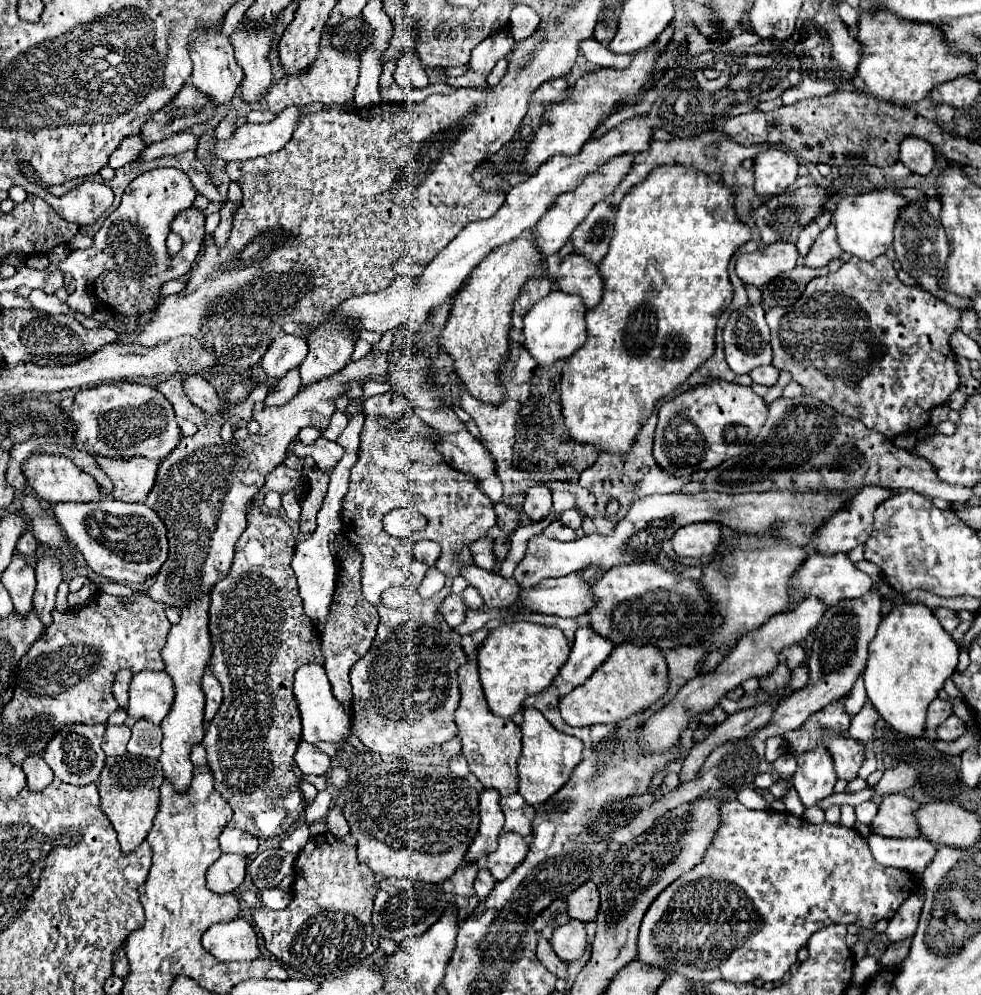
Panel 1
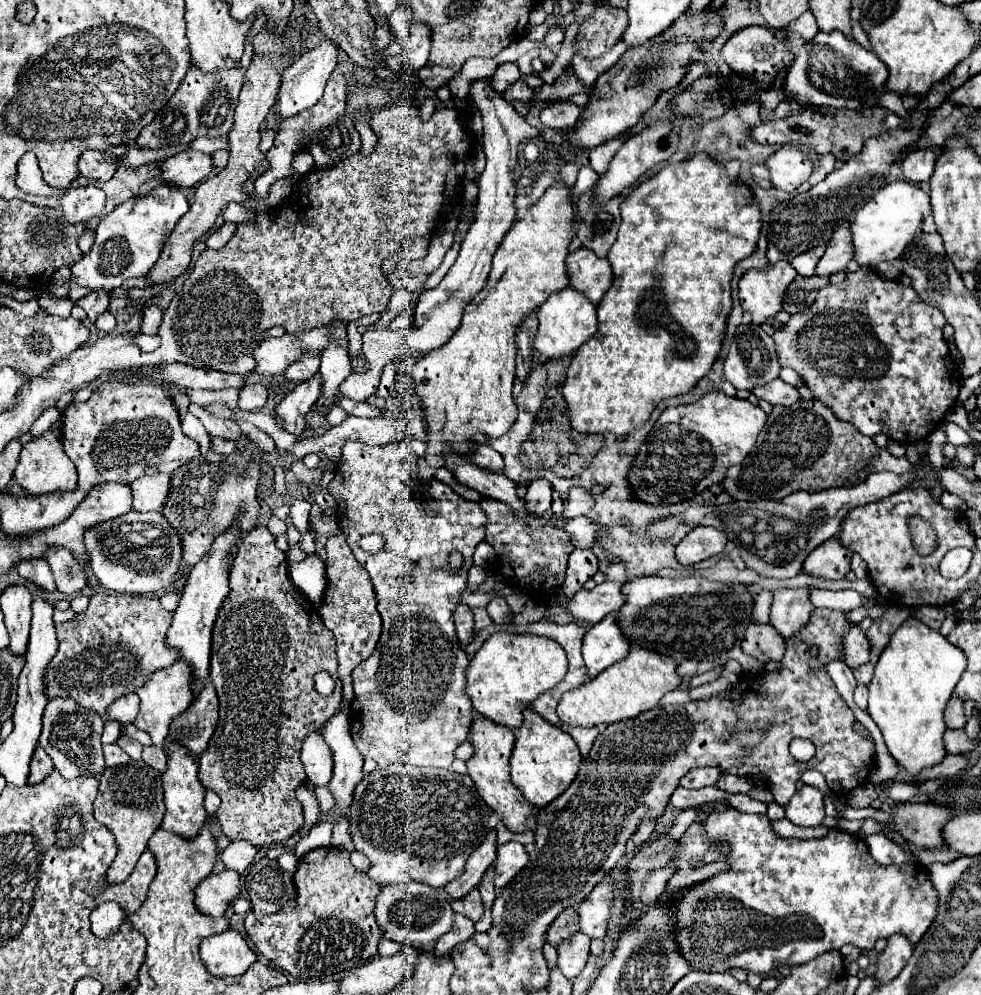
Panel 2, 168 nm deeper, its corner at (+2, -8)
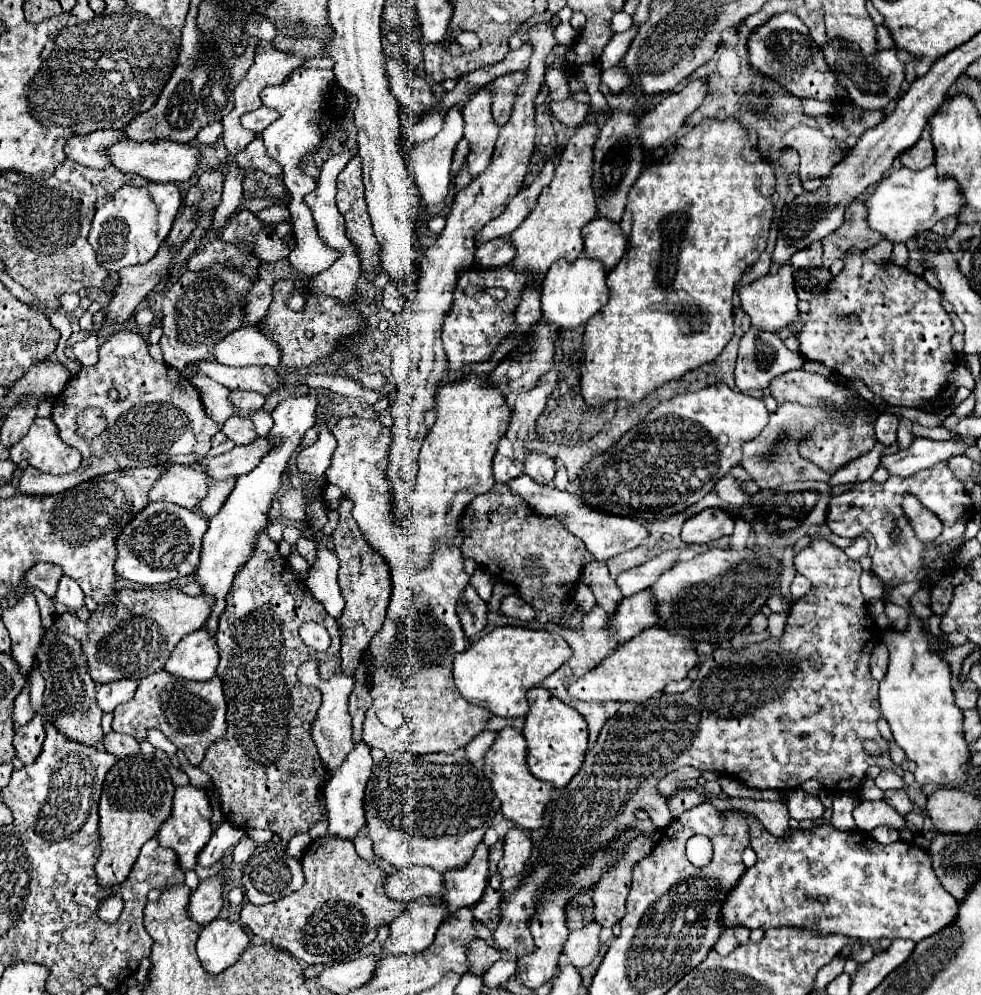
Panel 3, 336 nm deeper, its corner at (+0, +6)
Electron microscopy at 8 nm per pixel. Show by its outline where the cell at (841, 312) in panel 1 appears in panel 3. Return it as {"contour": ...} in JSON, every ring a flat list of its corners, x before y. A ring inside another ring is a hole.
{"contour":[[853,253,845,259,843,271,831,279,827,289,811,299,805,325,795,335,805,359,819,361,845,379,863,381,887,405,925,409,927,403,937,401,947,389,949,375,957,365,955,351,949,343,953,331,953,323,941,305,941,293,923,277,891,261,873,263,865,253]]}

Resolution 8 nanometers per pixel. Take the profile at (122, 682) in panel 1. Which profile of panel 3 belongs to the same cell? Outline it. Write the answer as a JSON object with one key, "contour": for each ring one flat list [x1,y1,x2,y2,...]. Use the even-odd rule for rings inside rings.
{"contour":[[121,679,121,681,113,681,109,685,101,685,97,691,97,703,101,705,103,711,111,713,117,705,133,699,135,689,137,689,135,679]]}

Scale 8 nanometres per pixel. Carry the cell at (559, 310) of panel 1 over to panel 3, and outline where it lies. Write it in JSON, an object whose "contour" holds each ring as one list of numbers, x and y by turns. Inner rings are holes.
{"contour":[[579,257,577,261,557,261,549,267,541,287,541,311,543,319,549,321,555,329,575,329,587,323,599,309,607,303,609,289,605,285,605,271,599,261,587,261]]}

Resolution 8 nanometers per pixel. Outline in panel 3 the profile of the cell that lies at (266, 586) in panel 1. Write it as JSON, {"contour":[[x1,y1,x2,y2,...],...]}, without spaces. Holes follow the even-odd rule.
{"contour":[[259,531,251,557,235,575,227,597,227,607,219,617,215,641,219,647,217,677,223,681,227,701,227,731,207,749,199,769,205,771,217,785,223,815,231,825,243,831,269,829,277,833,281,841,289,843,295,833,309,831,309,827,323,817,323,809,317,805,317,795,321,793,327,777,327,769,325,765,319,765,317,749,309,737,313,715,317,715,317,709,321,707,321,691,303,685,297,677,297,669,305,661,315,659,319,663,321,679,327,681,335,673,341,673,341,639,337,621,325,613,323,605,311,595,305,581,293,575,289,561,281,555,277,543,267,535,267,531],[305,621,317,621,329,631,331,647,325,653,313,651,299,637,299,627]]}

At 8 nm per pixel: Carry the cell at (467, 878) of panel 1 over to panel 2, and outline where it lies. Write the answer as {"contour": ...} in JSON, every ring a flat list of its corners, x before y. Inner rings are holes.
{"contour":[[473,889,463,899,451,901,451,907,453,907,455,913,461,913,461,915,465,915,471,921,479,921,481,915,483,915,483,901,481,901,481,895,479,895,477,889]]}

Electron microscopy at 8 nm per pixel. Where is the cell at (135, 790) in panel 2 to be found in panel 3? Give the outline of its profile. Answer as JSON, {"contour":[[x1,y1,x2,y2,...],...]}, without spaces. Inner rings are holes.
{"contour":[[137,753,115,761,107,773,99,799,101,857,95,865,95,873,101,885,117,885,129,875,143,843,153,839,161,821,169,817,173,789,175,787,165,765,153,755]]}

